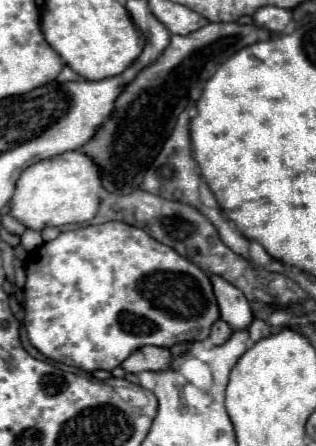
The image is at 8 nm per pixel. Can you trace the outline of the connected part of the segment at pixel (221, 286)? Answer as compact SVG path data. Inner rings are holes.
M208 273L210 281L214 285L214 295L220 307L220 317L232 327L232 329L246 329L252 321L252 311L250 305L246 303L244 293L230 285L226 279L222 279L220 275Z

